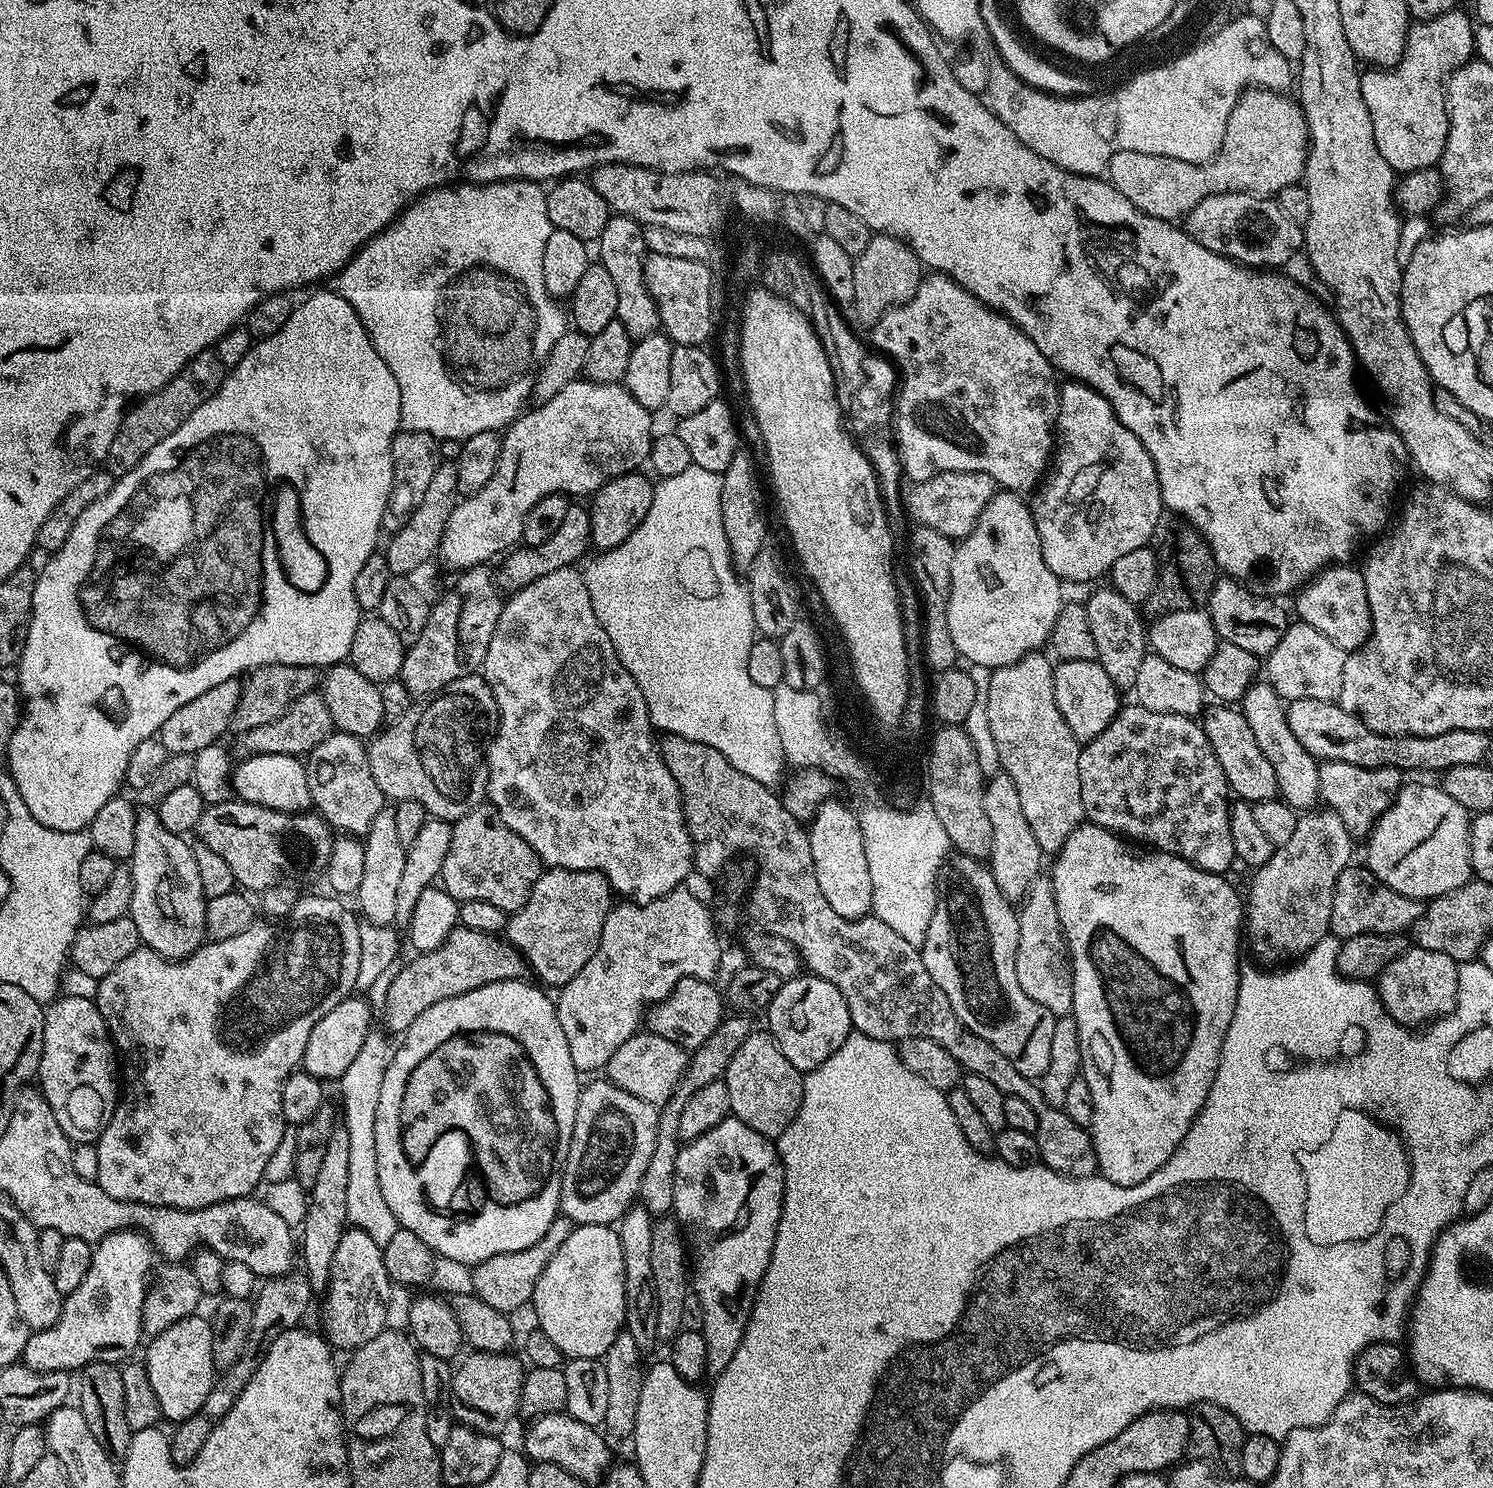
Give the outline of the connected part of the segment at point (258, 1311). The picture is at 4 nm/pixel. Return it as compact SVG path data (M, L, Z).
M292 1275L274 1276L265 1279L259 1285L252 1305L250 1338L246 1342L246 1350L242 1350L242 1358L238 1358L238 1362L234 1362L234 1366L230 1366L217 1375L215 1382L212 1383L210 1394L206 1394L206 1402L202 1402L202 1410L198 1410L198 1414L194 1414L190 1418L179 1421L175 1425L176 1433L171 1433L170 1454L176 1464L185 1465L194 1458L198 1458L198 1450L202 1450L202 1446L206 1446L206 1438L210 1438L210 1434L214 1434L218 1422L222 1422L222 1418L226 1418L226 1414L234 1406L234 1402L238 1402L238 1394L242 1394L242 1390L246 1390L246 1382L250 1382L250 1378L254 1378L254 1370L258 1370L258 1366L270 1350L274 1338L278 1338L278 1334L286 1334L286 1330L297 1327L303 1321L300 1319L307 1314L308 1303L314 1299L314 1293L303 1275Z

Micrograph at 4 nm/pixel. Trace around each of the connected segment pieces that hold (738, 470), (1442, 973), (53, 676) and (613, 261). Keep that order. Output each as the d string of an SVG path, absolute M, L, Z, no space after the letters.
M744 450L737 451L735 458L722 473L722 526L732 555L732 567L746 570L760 552L765 551L764 539L770 536L770 525L764 521L764 492L760 489L760 473L755 461Z
M1409 947L1378 977L1380 1001L1401 1026L1424 1026L1429 1022L1445 1016L1454 1010L1458 998L1457 961L1451 960L1446 954L1426 950L1425 948Z
M335 290L316 292L309 300L304 300L301 304L299 301L293 307L290 322L286 322L286 326L282 326L282 330L278 330L278 334L267 336L265 340L256 340L250 354L246 354L246 358L242 358L242 362L238 362L238 366L231 368L225 375L220 389L209 400L202 402L202 406L198 406L198 410L194 410L194 414L190 414L190 418L186 418L186 422L182 422L182 426L178 426L178 430L174 430L174 434L170 434L170 438L162 438L162 442L158 442L158 446L154 446L154 450L150 450L150 454L146 454L146 458L142 458L142 462L138 462L138 466L134 466L134 470L119 477L106 495L98 498L98 502L86 506L86 510L82 510L78 522L74 522L74 530L70 530L70 538L66 538L64 545L57 552L52 553L46 568L36 577L28 637L24 643L24 652L20 655L18 665L18 671L20 671L18 691L22 697L23 712L20 724L14 730L8 743L8 770L13 782L18 786L18 794L22 794L22 802L26 802L26 806L30 806L30 814L35 820L42 822L42 826L50 826L50 830L85 831L92 823L94 814L98 814L98 810L102 810L102 806L106 806L106 802L110 802L112 797L121 791L126 774L126 762L130 762L130 754L134 754L138 742L146 742L146 738L156 736L162 722L166 722L166 718L170 718L170 714L174 714L174 710L178 710L178 706L186 706L186 702L194 702L194 698L198 698L198 694L206 694L206 690L218 686L218 682L243 677L253 668L261 668L267 664L310 664L313 666L324 664L323 666L331 666L348 660L348 651L354 642L354 630L358 630L362 619L360 607L354 598L354 578L358 578L358 570L362 570L366 558L370 558L377 551L376 539L382 536L384 513L388 510L388 495L392 489L392 479L394 478L392 439L399 431L401 431L400 391L398 382L394 382L394 374L390 374L390 366L386 366L386 362L382 362L378 350L374 350L354 306L350 306L350 302L346 302L346 298L339 296Z
M613 215L606 222L606 230L600 235L598 247L598 262L603 268L610 270L610 278L614 282L614 287L618 289L616 319L622 322L622 326L632 335L633 341L653 336L655 332L661 331L656 303L644 281L646 249L642 225L637 220L631 220L629 216Z

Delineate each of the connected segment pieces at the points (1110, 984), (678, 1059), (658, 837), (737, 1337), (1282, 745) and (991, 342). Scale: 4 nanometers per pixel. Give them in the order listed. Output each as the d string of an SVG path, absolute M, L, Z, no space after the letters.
M1085 822L1072 831L1070 838L1066 838L1066 842L1061 846L1059 852L1055 853L1053 860L1056 861L1052 864L1052 872L1050 871L1050 879L1054 888L1054 902L1058 906L1058 918L1062 922L1064 941L1068 943L1068 955L1072 962L1072 981L1074 982L1072 1015L1076 1017L1076 1025L1078 1026L1080 1067L1086 1086L1090 1086L1090 1094L1094 1098L1094 1118L1090 1125L1090 1131L1092 1134L1092 1145L1096 1151L1096 1167L1099 1175L1105 1176L1107 1180L1114 1182L1118 1186L1126 1186L1127 1188L1134 1186L1138 1182L1146 1182L1146 1178L1150 1178L1150 1174L1154 1174L1154 1170L1158 1170L1170 1158L1170 1154L1174 1154L1174 1150L1178 1150L1182 1138L1186 1138L1186 1130L1190 1130L1194 1118L1200 1113L1202 1106L1206 1102L1206 1098L1210 1094L1210 1086L1214 1082L1214 1074L1218 1070L1222 1042L1226 1038L1226 1030L1230 1026L1230 1018L1234 1018L1234 1006L1238 998L1238 986L1240 985L1240 974L1242 971L1242 963L1240 964L1240 940L1242 944L1242 925L1246 920L1241 893L1239 896L1236 893L1235 886L1230 881L1224 880L1228 878L1225 878L1221 873L1202 870L1169 852L1159 850L1140 850L1144 852L1135 852L1131 847L1135 848L1127 839L1117 836L1115 832L1106 830L1097 824Z
M640 1030L618 1046L614 1058L610 1058L606 1076L614 1086L626 1090L626 1094L634 1094L634 1098L642 1098L642 1102L663 1106L670 1094L674 1094L682 1074L688 1069L688 1057L689 1053L682 1046L670 1042L670 1038Z
M579 567L563 568L556 570L554 574L546 574L530 582L530 586L511 593L505 599L504 609L498 618L498 626L494 630L494 638L490 638L490 650L486 650L482 675L494 694L498 717L494 735L486 749L488 753L486 796L502 818L502 822L506 822L506 826L510 826L510 830L514 830L514 834L518 834L518 838L522 838L538 854L541 865L548 868L601 872L608 879L608 885L612 887L613 893L633 904L645 904L657 900L681 887L685 883L684 879L694 872L692 863L694 845L684 821L684 804L680 800L678 782L674 782L674 774L670 774L660 753L652 720L648 716L646 698L642 698L638 682L634 682L626 666L622 666L606 630L602 630L602 622L598 622L598 614L594 614L594 606L590 602L590 590L586 590L584 574Z
M735 1118L723 1120L714 1126L714 1130L708 1130L681 1147L674 1166L672 1212L680 1222L694 1261L690 1288L698 1302L702 1302L709 1373L719 1374L726 1370L726 1366L730 1366L730 1358L734 1358L738 1346L742 1346L760 1280L766 1274L766 1266L770 1266L783 1209L784 1166L780 1163L780 1153L769 1137L758 1134L758 1130L750 1130L746 1122Z
M1257 682L1246 690L1242 701L1242 711L1246 722L1250 722L1250 731L1254 733L1254 742L1258 742L1258 750L1262 750L1266 762L1274 766L1276 790L1279 799L1297 810L1312 810L1321 803L1318 790L1318 770L1320 764L1316 757L1311 756L1294 738L1290 724L1286 722L1286 704L1279 694L1267 682Z
M928 274L921 279L914 298L910 298L905 304L899 304L897 308L891 308L883 318L871 325L870 332L871 347L879 350L895 365L902 381L894 400L894 439L898 445L903 475L907 479L909 476L909 481L928 480L937 472L981 472L990 474L990 478L994 478L1001 489L1017 494L1027 493L1027 488L1035 489L1041 483L1054 456L1054 433L1056 415L1060 412L1061 385L1056 384L1058 373L1052 363L1018 325L1001 312L983 304L974 294L967 292L960 284L955 284L949 276Z

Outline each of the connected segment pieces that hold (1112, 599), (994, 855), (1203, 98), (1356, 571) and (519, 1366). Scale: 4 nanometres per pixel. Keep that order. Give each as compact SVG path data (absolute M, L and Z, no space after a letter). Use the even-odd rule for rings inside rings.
M1110 586L1098 589L1089 600L1086 600L1084 609L1090 618L1090 634L1094 637L1097 660L1116 688L1122 692L1131 691L1135 679L1138 678L1142 660L1150 652L1148 628L1141 609L1126 598L1122 598L1122 594L1118 594Z
M1003 770L997 771L997 776L987 777L984 785L984 809L986 818L990 818L992 835L992 849L986 863L992 869L994 882L998 882L998 890L1008 901L1023 901L1028 895L1030 882L1034 882L1037 876L1041 875L1042 853L1038 846L1038 838L1034 838L1034 833L1030 831L1030 826L1026 822L1022 802L1018 802L1018 790Z
M1240 20L1240 24L1232 24L1232 28L1224 28L1224 32L1220 32L1220 36L1216 36L1216 40L1212 40L1212 44L1208 44L1208 48L1200 48L1200 52L1188 56L1188 60L1180 60L1179 64L1176 64L1176 68L1163 68L1163 71L1140 76L1134 84L1126 84L1116 92L1108 92L1108 100L1101 98L1101 100L1084 100L1084 104L1060 104L1060 100L1044 100L1044 96L1036 96L1036 92L1028 92L1028 88L1024 88L1024 81L1019 80L999 58L993 59L989 63L988 70L986 103L993 114L1007 128L1014 130L1018 142L1030 146L1030 150L1034 150L1034 154L1042 154L1042 158L1046 158L1046 162L1054 162L1054 166L1058 166L1063 172L1073 172L1079 176L1100 176L1107 169L1112 156L1118 154L1118 150L1134 150L1138 154L1158 154L1166 158L1178 158L1182 162L1191 164L1206 164L1218 154L1218 150L1222 146L1222 138L1226 134L1226 122L1230 122L1230 114L1240 101L1243 92L1247 92L1253 86L1268 88L1272 92L1284 92L1291 84L1292 87L1294 84L1293 65L1286 58L1282 58L1282 54L1278 54L1278 50L1274 50L1274 46L1270 46L1270 38L1264 40L1264 30L1260 28L1260 24L1256 24L1256 20Z
M1348 562L1333 564L1316 573L1303 588L1295 593L1296 616L1299 623L1314 626L1321 634L1326 634L1334 646L1345 652L1356 652L1368 640L1372 632L1370 604L1366 598L1366 582L1359 567L1351 568Z
M473 1351L472 1356L465 1355L459 1361L458 1367L452 1374L452 1419L457 1425L473 1428L487 1436L496 1436L511 1422L517 1419L520 1411L520 1395L522 1394L522 1382L526 1371L526 1364L519 1355L501 1354L498 1352Z

